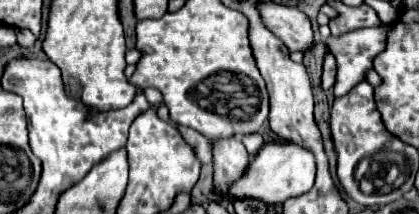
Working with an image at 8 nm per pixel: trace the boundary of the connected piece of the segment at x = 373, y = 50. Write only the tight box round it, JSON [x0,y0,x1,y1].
[327,28,385,96]

